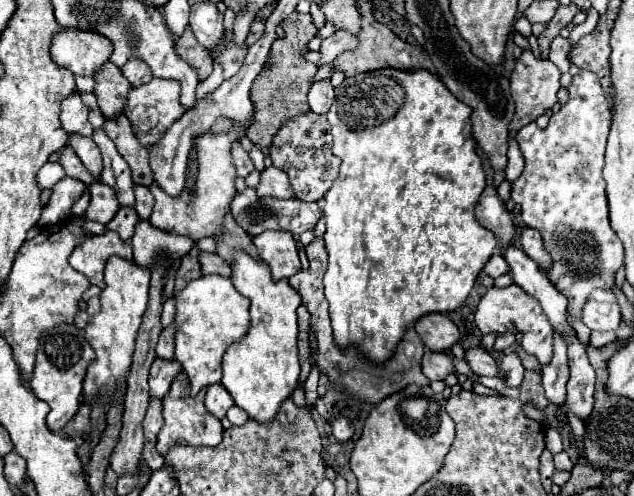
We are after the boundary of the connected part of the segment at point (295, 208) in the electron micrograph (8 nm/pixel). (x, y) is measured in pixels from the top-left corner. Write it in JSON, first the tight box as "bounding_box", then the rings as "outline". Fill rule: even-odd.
{"bounding_box":[232,189,320,237],"outline":[[[246,189],[244,193],[238,193],[232,201],[232,215],[236,223],[250,235],[256,237],[266,229],[280,229],[288,231],[292,235],[302,235],[304,231],[312,229],[316,221],[320,219],[320,207],[316,203],[304,203],[300,199],[270,199],[270,197],[258,197],[254,189]]]}

